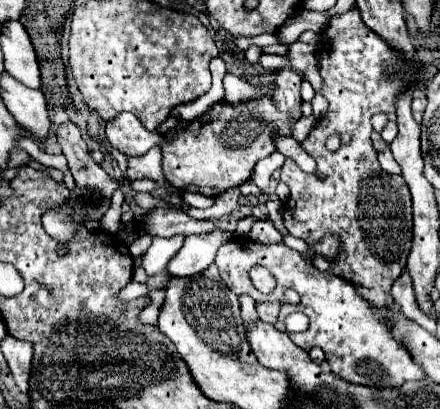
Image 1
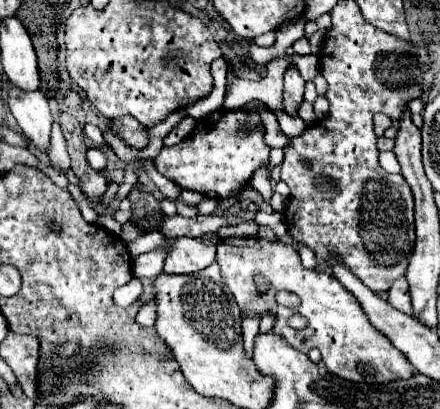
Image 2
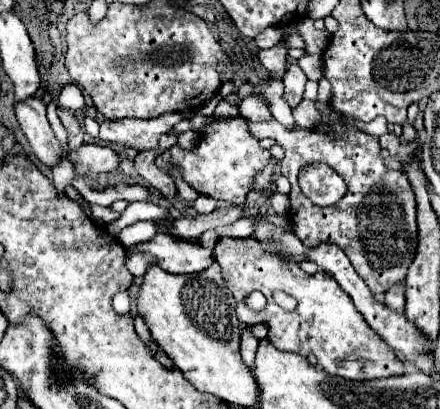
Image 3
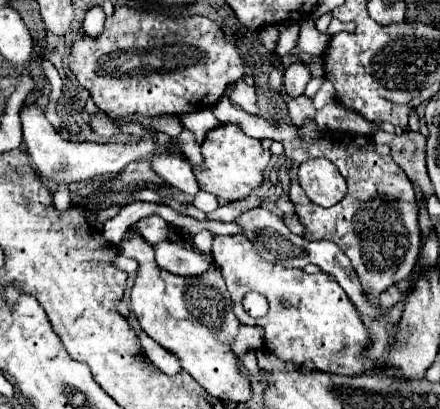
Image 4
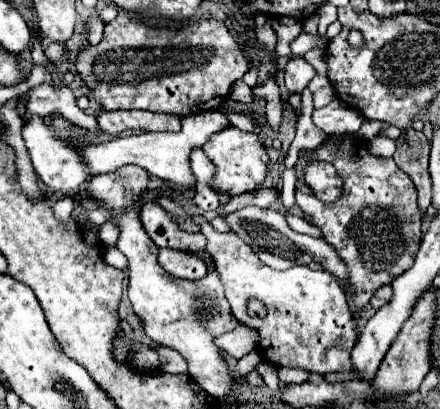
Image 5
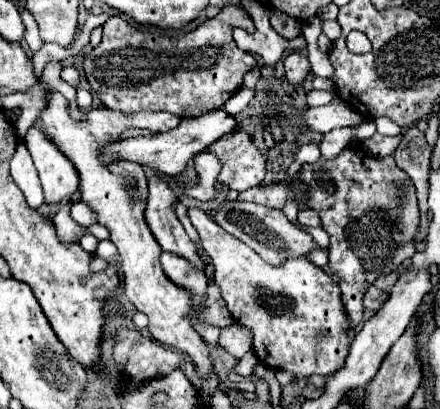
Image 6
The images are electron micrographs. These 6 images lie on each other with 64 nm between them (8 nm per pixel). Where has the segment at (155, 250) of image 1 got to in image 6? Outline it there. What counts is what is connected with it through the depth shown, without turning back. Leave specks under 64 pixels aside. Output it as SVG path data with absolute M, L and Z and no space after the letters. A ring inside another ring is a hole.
M100 240L96 254L102 256L104 260L108 260L108 262L116 262L116 248L110 240Z

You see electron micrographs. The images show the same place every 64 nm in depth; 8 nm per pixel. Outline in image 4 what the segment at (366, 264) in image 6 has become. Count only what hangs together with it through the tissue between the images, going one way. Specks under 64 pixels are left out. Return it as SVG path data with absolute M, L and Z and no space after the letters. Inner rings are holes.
M228 98L220 100L220 104L216 104L212 112L220 122L236 124L248 136L254 136L258 140L272 138L284 144L286 158L292 158L294 162L288 172L292 180L290 200L296 204L296 214L306 226L304 236L308 236L310 240L330 240L342 252L346 252L368 300L376 300L380 292L384 292L388 286L396 284L396 280L402 280L404 276L408 276L408 272L412 272L422 240L418 226L420 208L412 182L390 155L380 156L374 152L374 148L360 148L360 136L352 136L348 132L322 132L320 140L314 146L308 146L300 140L296 126L278 124L262 116L246 114L244 110L232 106ZM320 156L330 160L348 184L348 194L332 208L322 208L314 204L304 194L298 182L298 166L310 158Z

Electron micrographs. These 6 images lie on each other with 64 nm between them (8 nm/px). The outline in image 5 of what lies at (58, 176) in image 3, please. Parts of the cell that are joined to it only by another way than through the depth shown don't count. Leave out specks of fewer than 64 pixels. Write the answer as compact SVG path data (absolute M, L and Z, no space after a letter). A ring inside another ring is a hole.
M62 196L56 206L54 206L54 216L62 222L68 224L70 216L72 216L72 196Z

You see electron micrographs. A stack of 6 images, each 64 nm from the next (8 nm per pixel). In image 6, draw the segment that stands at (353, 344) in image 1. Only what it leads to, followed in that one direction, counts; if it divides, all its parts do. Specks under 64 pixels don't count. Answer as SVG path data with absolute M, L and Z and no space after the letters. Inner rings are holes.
M188 208L188 216L190 216L192 226L198 230L198 234L200 234L200 238L202 238L202 246L204 246L206 254L212 258L212 264L214 264L214 282L218 284L220 294L222 294L222 298L224 298L224 302L226 302L226 306L228 306L232 318L234 318L240 326L248 328L248 330L252 332L252 336L254 336L254 354L258 356L258 360L260 360L264 366L268 366L268 368L274 368L274 370L288 370L288 372L292 372L296 378L308 378L308 376L312 376L312 374L326 374L326 376L328 376L328 374L336 372L336 368L340 368L340 364L344 364L344 356L348 354L348 348L350 348L350 338L346 336L346 332L348 332L348 320L344 318L344 306L340 304L340 288L338 288L336 280L334 280L330 274L326 274L322 268L314 266L314 264L312 264L308 258L304 258L304 256L298 256L298 258L286 260L286 262L282 262L282 264L278 264L278 266L272 266L272 264L264 262L250 246L246 246L244 242L236 240L236 238L230 236L228 232L224 232L224 230L222 230L206 212L202 212L200 208Z

